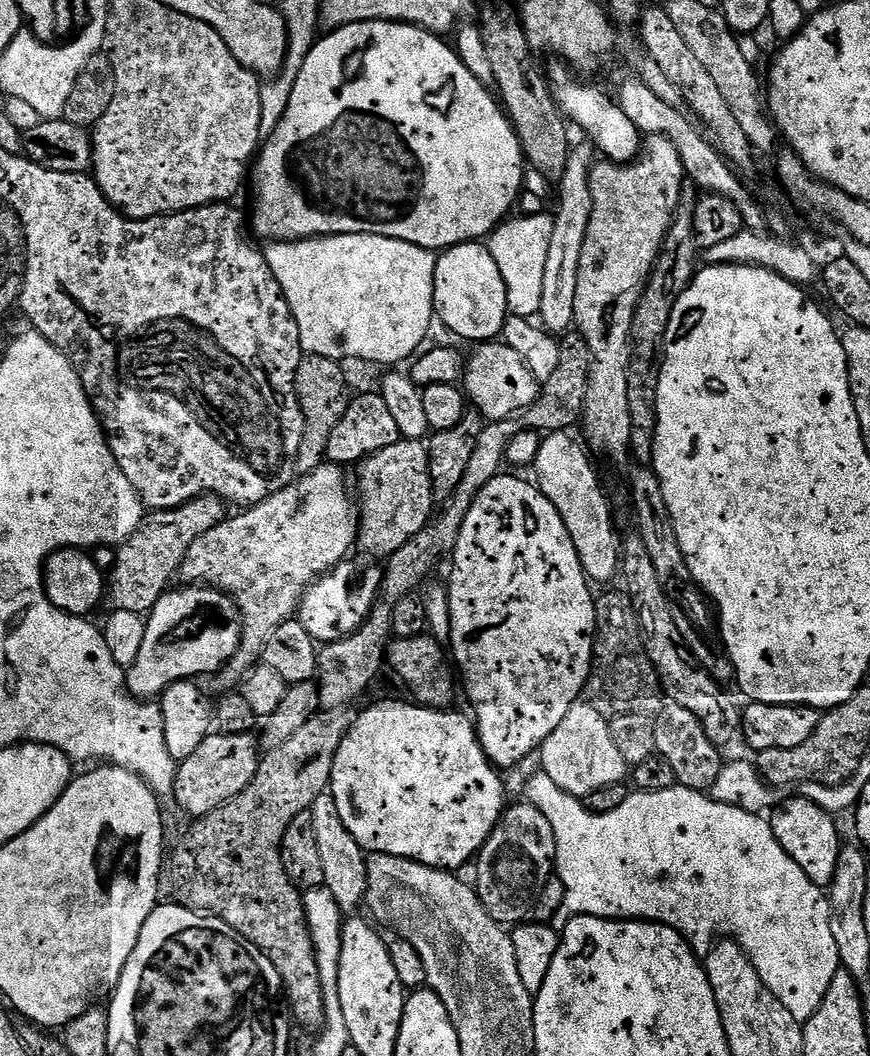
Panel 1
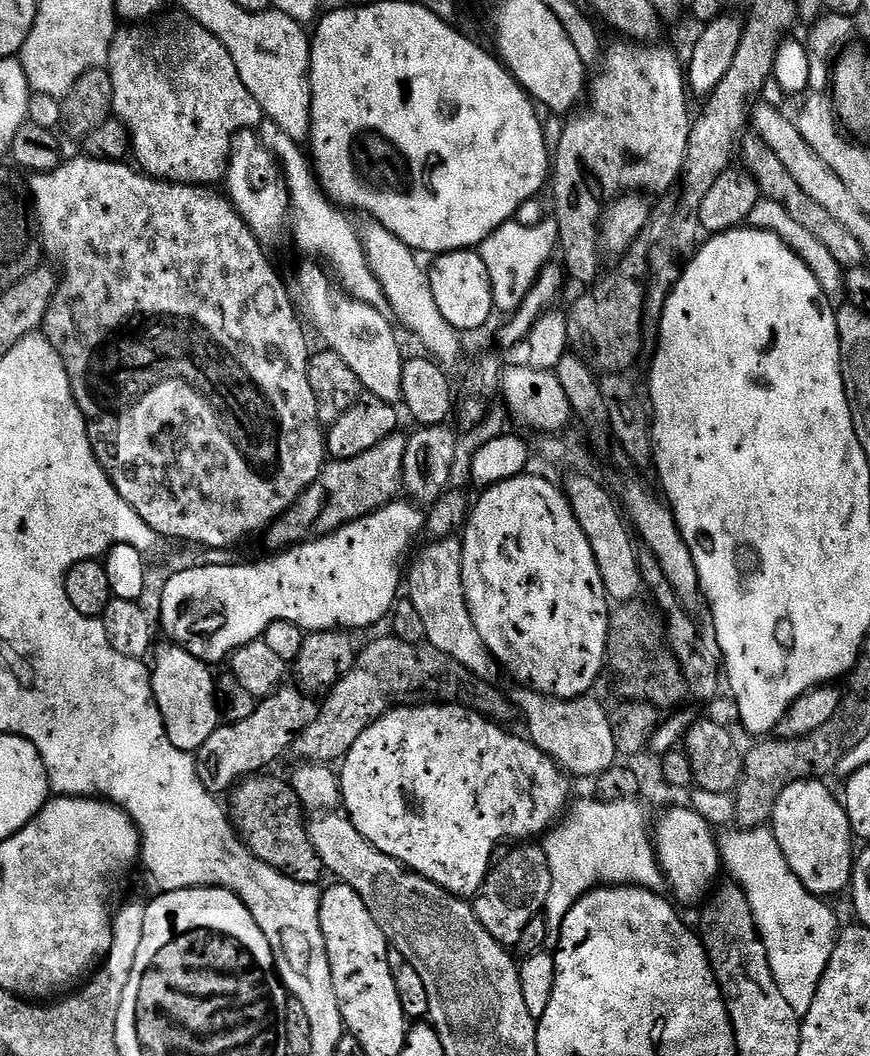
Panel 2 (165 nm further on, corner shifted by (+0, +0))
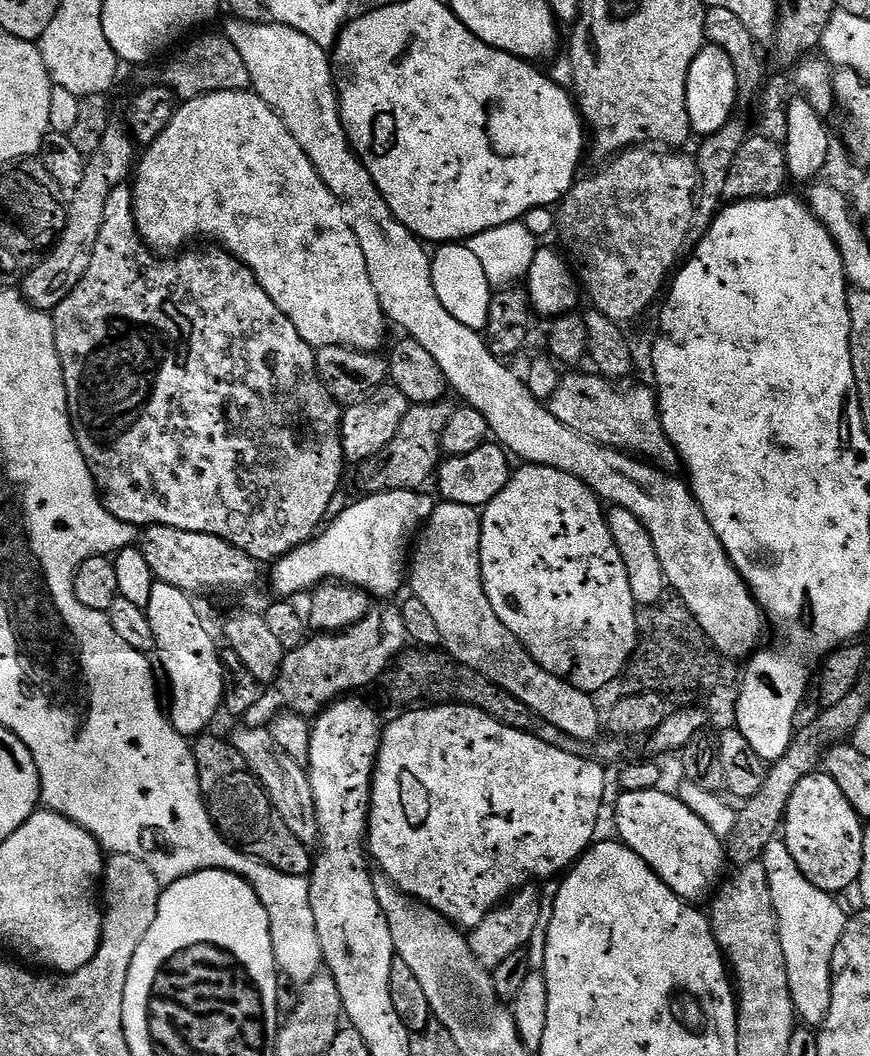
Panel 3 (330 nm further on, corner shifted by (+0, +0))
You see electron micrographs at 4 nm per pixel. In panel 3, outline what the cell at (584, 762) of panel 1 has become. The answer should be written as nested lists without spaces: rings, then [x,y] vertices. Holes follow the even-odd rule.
[[[440,502],[433,507],[432,513],[428,515],[428,519],[424,521],[415,537],[414,547],[410,552],[411,595],[418,602],[422,602],[422,606],[426,606],[426,611],[434,618],[443,651],[456,663],[465,664],[470,670],[478,670],[478,674],[490,678],[490,682],[514,694],[518,702],[530,706],[530,710],[546,718],[550,726],[558,726],[558,730],[562,730],[562,734],[566,734],[571,740],[595,741],[602,732],[602,712],[596,709],[596,704],[592,701],[595,699],[582,689],[575,688],[565,677],[547,672],[492,613],[480,578],[480,518],[481,513],[468,505]]]

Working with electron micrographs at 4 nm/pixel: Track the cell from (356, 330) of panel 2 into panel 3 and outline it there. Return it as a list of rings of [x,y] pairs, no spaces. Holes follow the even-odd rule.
[[[211,92],[205,96],[199,96],[193,100],[183,101],[177,107],[172,116],[170,126],[158,134],[158,138],[148,148],[143,149],[138,163],[134,168],[134,181],[131,185],[132,205],[134,206],[134,218],[136,229],[141,240],[157,254],[176,254],[181,251],[191,240],[199,236],[213,236],[215,243],[236,256],[248,269],[255,274],[262,290],[270,294],[274,306],[294,322],[294,330],[302,334],[302,338],[313,348],[325,348],[326,346],[342,346],[343,348],[357,348],[359,352],[376,352],[379,344],[384,340],[384,324],[386,317],[382,306],[378,302],[378,294],[374,294],[374,282],[370,282],[370,270],[366,270],[366,258],[362,258],[362,246],[358,246],[358,238],[350,230],[350,226],[344,217],[344,209],[340,207],[340,201],[336,195],[329,190],[326,182],[314,170],[310,158],[306,158],[306,150],[294,142],[294,134],[286,130],[282,118],[255,92]]]

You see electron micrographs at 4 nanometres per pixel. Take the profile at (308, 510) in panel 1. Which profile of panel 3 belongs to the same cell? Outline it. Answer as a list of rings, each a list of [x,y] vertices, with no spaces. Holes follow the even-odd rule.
[[[448,402],[438,404],[413,404],[409,407],[406,418],[402,418],[402,426],[398,426],[398,434],[390,438],[383,450],[374,458],[367,460],[365,464],[359,465],[360,484],[365,493],[393,492],[399,488],[409,490],[420,490],[425,486],[428,479],[433,479],[438,468],[436,456],[440,451],[440,436],[444,427],[450,422],[453,405]]]

